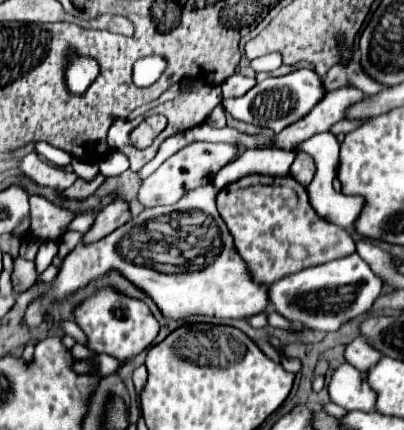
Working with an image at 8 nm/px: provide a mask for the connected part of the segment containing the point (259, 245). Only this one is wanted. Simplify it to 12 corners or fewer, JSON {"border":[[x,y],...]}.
{"border":[[244,176],[218,212],[256,284],[356,252],[290,176]]}

